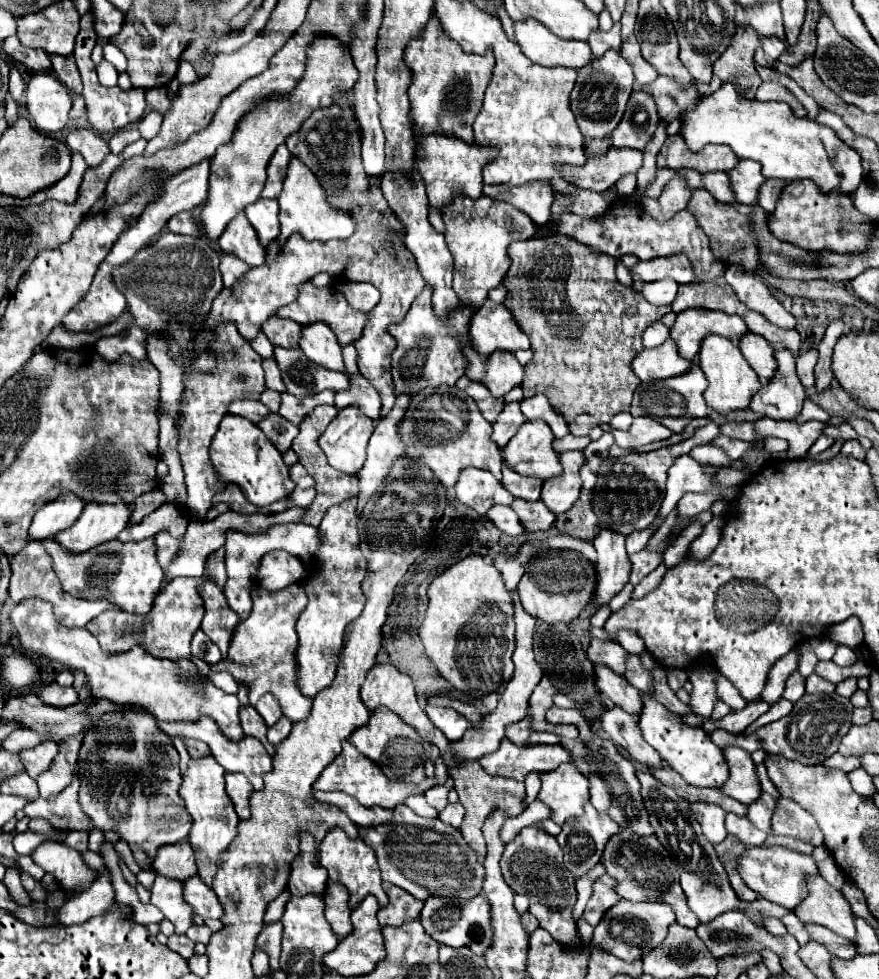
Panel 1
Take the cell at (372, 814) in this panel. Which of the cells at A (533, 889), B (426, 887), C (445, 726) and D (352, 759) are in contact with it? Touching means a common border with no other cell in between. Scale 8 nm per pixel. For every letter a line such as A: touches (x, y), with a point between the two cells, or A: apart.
A: apart
B: touches (379, 824)
C: apart
D: touches (354, 799)

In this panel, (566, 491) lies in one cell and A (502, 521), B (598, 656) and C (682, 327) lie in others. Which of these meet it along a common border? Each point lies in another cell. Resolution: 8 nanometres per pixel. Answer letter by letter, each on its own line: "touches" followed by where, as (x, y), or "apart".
A: apart
B: apart
C: apart

